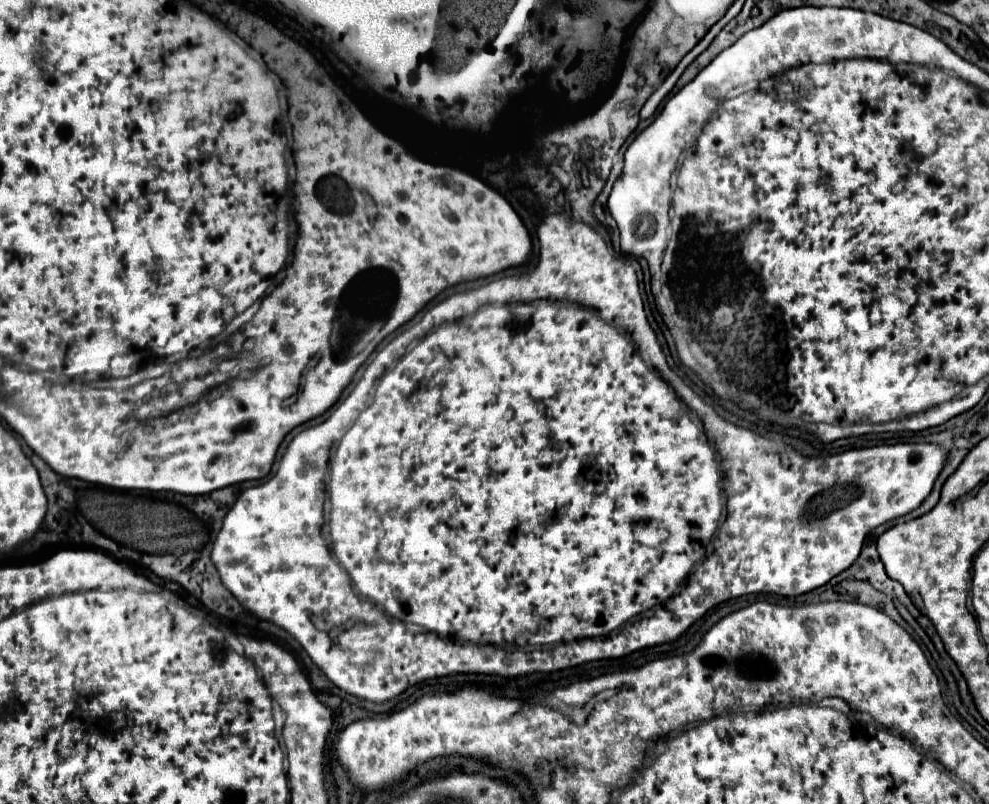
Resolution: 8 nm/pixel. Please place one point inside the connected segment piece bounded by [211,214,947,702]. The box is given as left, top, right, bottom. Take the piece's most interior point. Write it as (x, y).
(465, 498)

